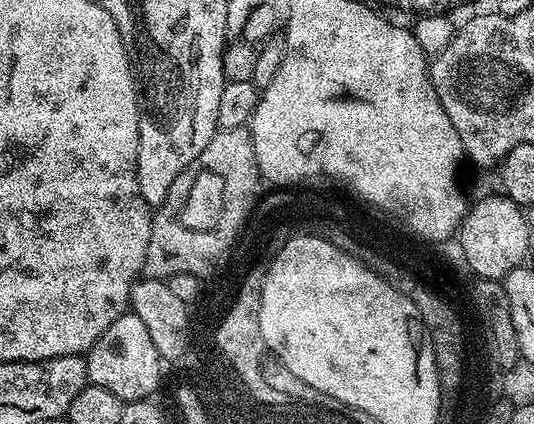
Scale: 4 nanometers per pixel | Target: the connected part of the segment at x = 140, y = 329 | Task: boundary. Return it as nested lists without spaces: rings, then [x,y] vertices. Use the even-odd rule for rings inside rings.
[[[132,312],[120,315],[112,324],[108,324],[108,328],[102,333],[100,340],[96,340],[96,344],[92,344],[92,348],[86,351],[84,357],[87,379],[95,386],[108,388],[108,392],[112,392],[112,396],[116,396],[123,404],[149,399],[150,393],[162,382],[164,359],[158,355],[156,344],[152,344],[152,336],[148,333],[144,320],[140,320],[140,316],[136,316]]]

